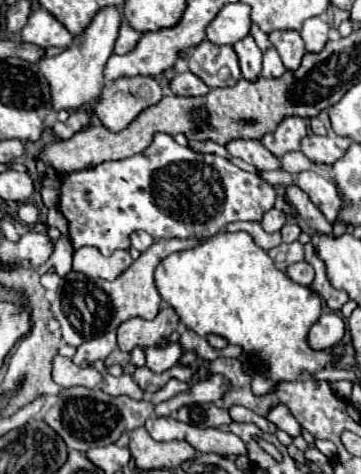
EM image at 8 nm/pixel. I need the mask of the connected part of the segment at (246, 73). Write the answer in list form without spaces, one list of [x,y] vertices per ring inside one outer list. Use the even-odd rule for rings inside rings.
[[[251,36],[243,38],[241,42],[237,42],[235,52],[239,56],[239,66],[241,66],[241,76],[247,82],[255,82],[261,74],[261,50],[257,48],[255,40]]]

